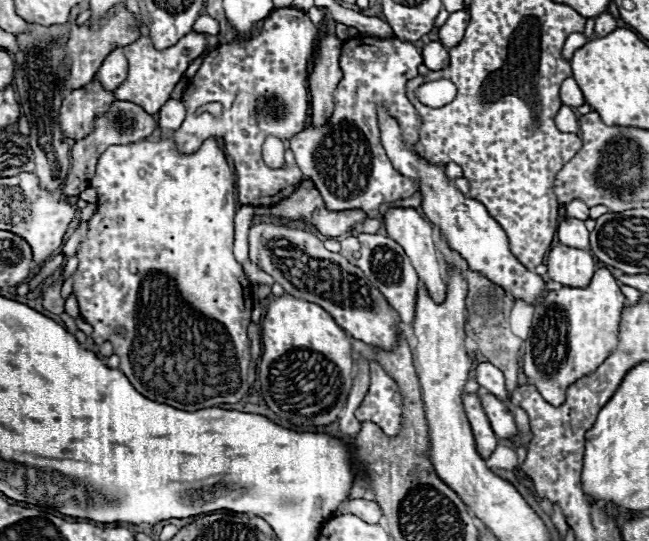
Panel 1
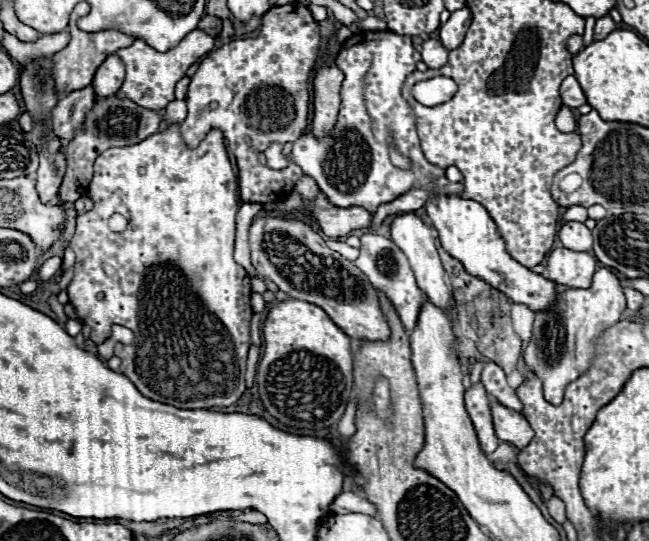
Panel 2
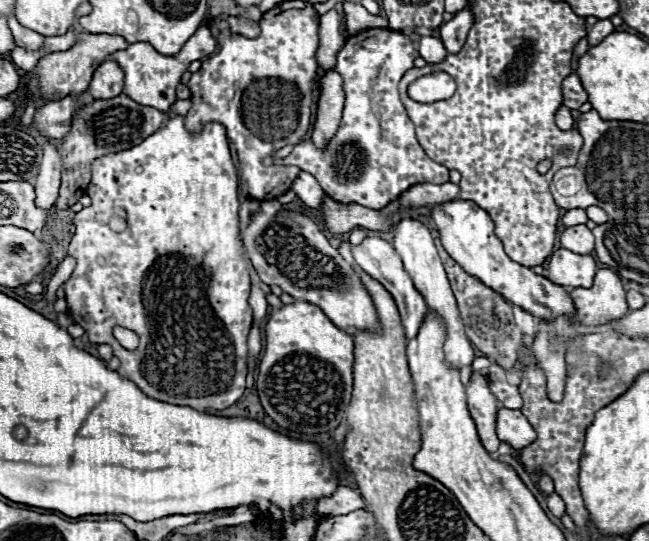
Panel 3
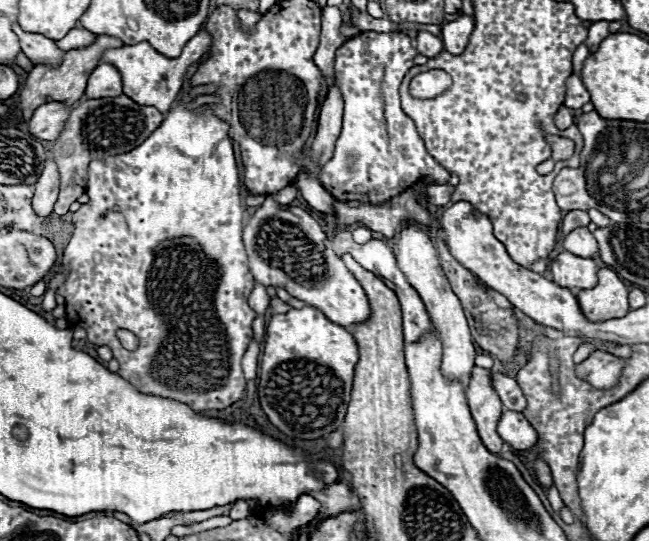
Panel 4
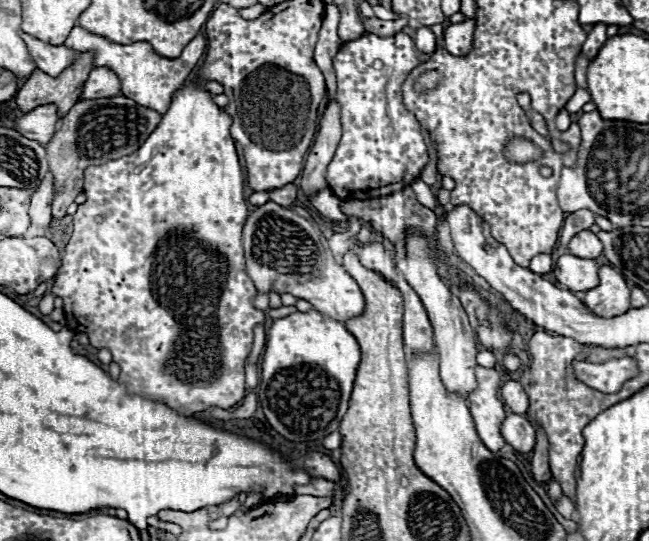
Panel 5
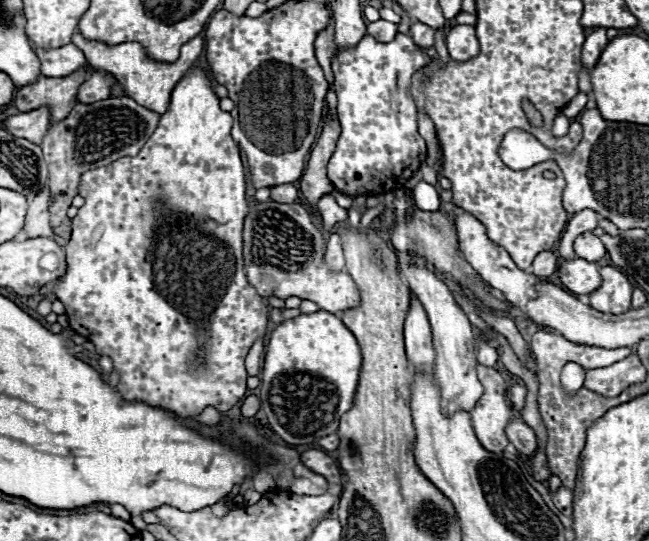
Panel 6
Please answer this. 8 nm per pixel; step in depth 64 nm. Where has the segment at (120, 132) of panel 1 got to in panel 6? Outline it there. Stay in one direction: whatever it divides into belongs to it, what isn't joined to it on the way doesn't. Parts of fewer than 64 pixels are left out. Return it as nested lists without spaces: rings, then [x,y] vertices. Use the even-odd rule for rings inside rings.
[[[128,96],[98,100],[94,104],[76,104],[72,112],[56,122],[44,142],[40,144],[44,150],[44,158],[48,162],[48,186],[50,186],[50,222],[52,226],[60,226],[66,218],[66,210],[72,204],[72,198],[78,194],[80,176],[96,166],[108,166],[110,162],[122,156],[134,156],[146,144],[146,138],[156,130],[160,114],[136,104]]]

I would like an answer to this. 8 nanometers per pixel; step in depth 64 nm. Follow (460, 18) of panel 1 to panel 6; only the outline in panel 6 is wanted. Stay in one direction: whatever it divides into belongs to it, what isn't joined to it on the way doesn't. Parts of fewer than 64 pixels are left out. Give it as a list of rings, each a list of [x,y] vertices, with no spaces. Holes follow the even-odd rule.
[[[460,24],[454,26],[448,32],[446,46],[452,60],[464,62],[464,60],[474,58],[478,54],[478,40],[474,34],[474,26],[460,26]]]

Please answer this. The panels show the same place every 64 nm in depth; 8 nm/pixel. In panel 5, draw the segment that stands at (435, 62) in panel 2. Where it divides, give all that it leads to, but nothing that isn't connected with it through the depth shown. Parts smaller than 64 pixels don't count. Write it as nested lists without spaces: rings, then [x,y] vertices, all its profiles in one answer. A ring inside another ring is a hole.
[[[418,28],[414,42],[422,54],[432,54],[436,50],[436,36],[432,34],[430,28]]]

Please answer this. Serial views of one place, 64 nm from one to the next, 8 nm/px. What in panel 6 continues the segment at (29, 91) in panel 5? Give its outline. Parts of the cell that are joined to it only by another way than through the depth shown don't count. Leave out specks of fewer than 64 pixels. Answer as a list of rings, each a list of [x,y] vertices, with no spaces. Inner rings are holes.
[[[84,68],[62,78],[48,78],[40,74],[34,84],[22,86],[16,92],[14,104],[20,112],[30,112],[40,106],[50,106],[52,122],[60,122],[78,102],[76,94],[86,78],[88,78],[88,70]]]

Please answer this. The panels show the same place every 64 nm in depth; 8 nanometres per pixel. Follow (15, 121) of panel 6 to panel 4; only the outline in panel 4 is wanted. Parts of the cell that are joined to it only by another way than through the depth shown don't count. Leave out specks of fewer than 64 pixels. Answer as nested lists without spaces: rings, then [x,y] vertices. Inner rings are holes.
[[[48,102],[36,108],[28,120],[28,132],[38,140],[56,140],[62,134],[66,118],[70,116],[70,106],[64,102]]]

